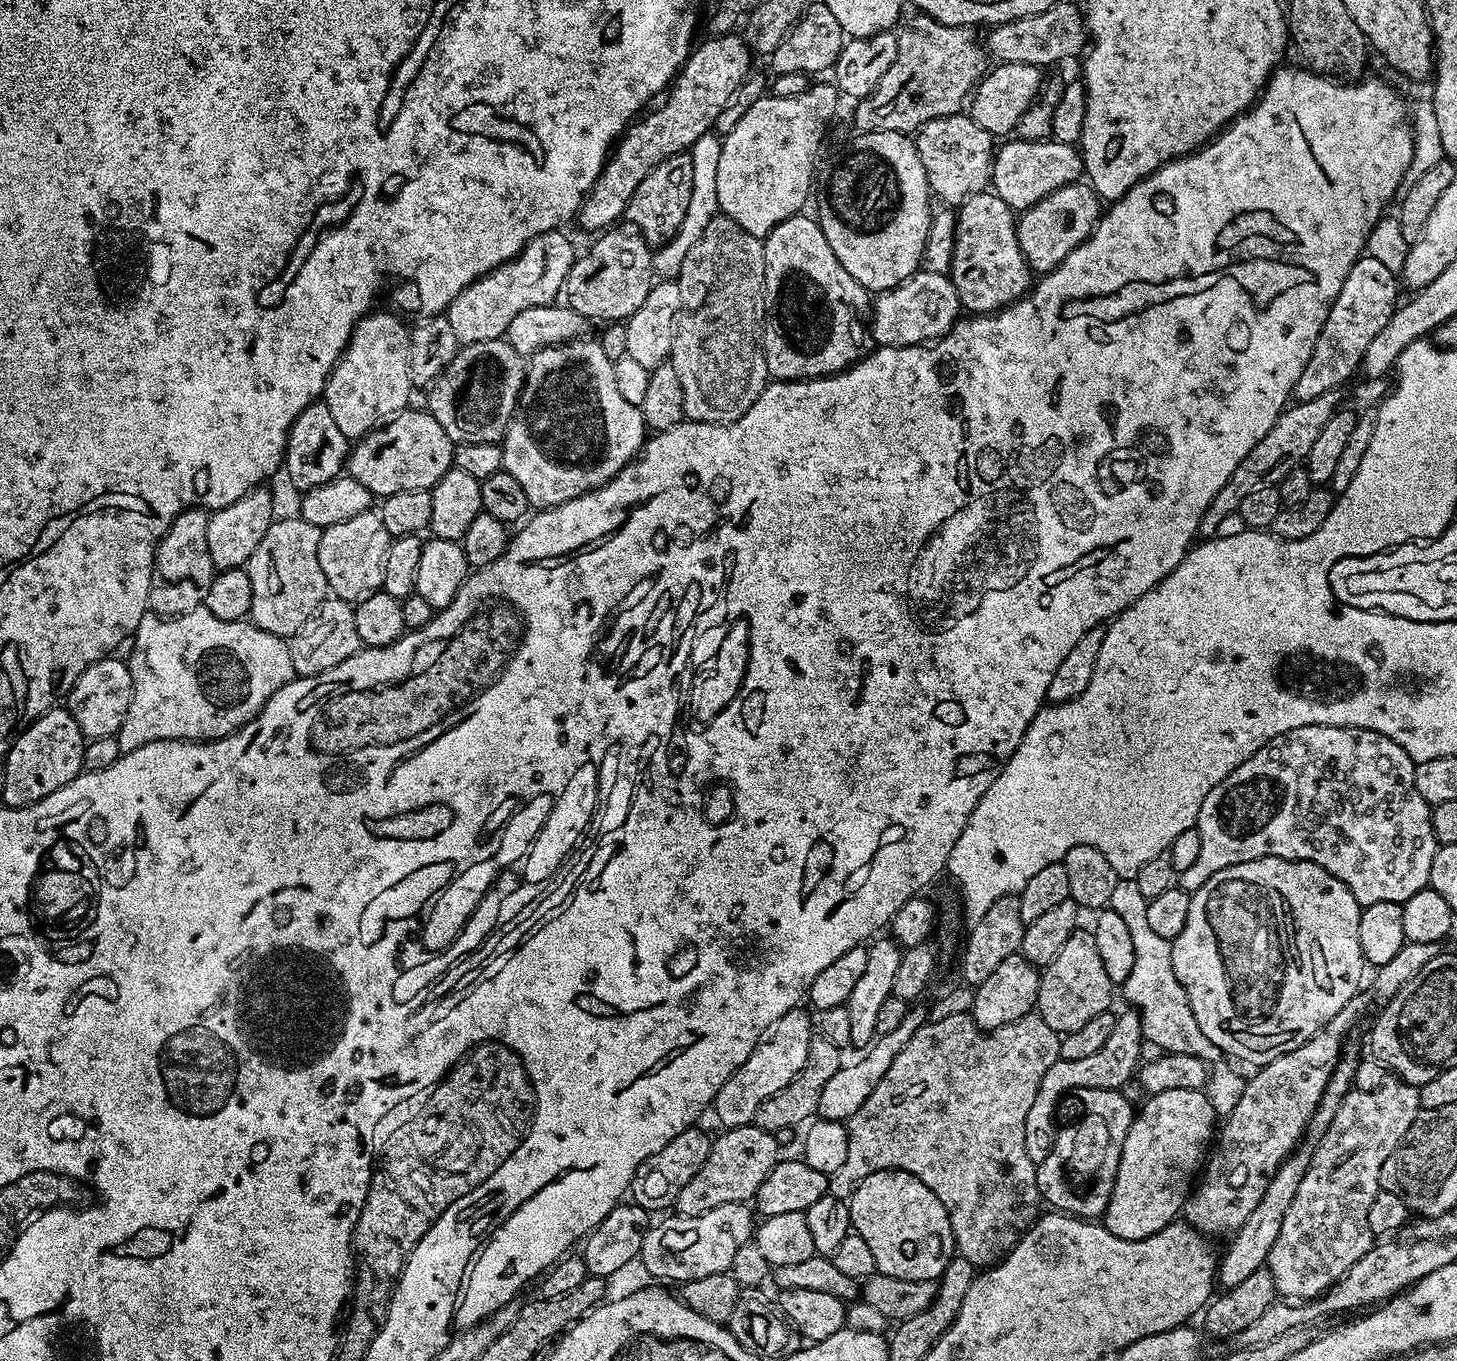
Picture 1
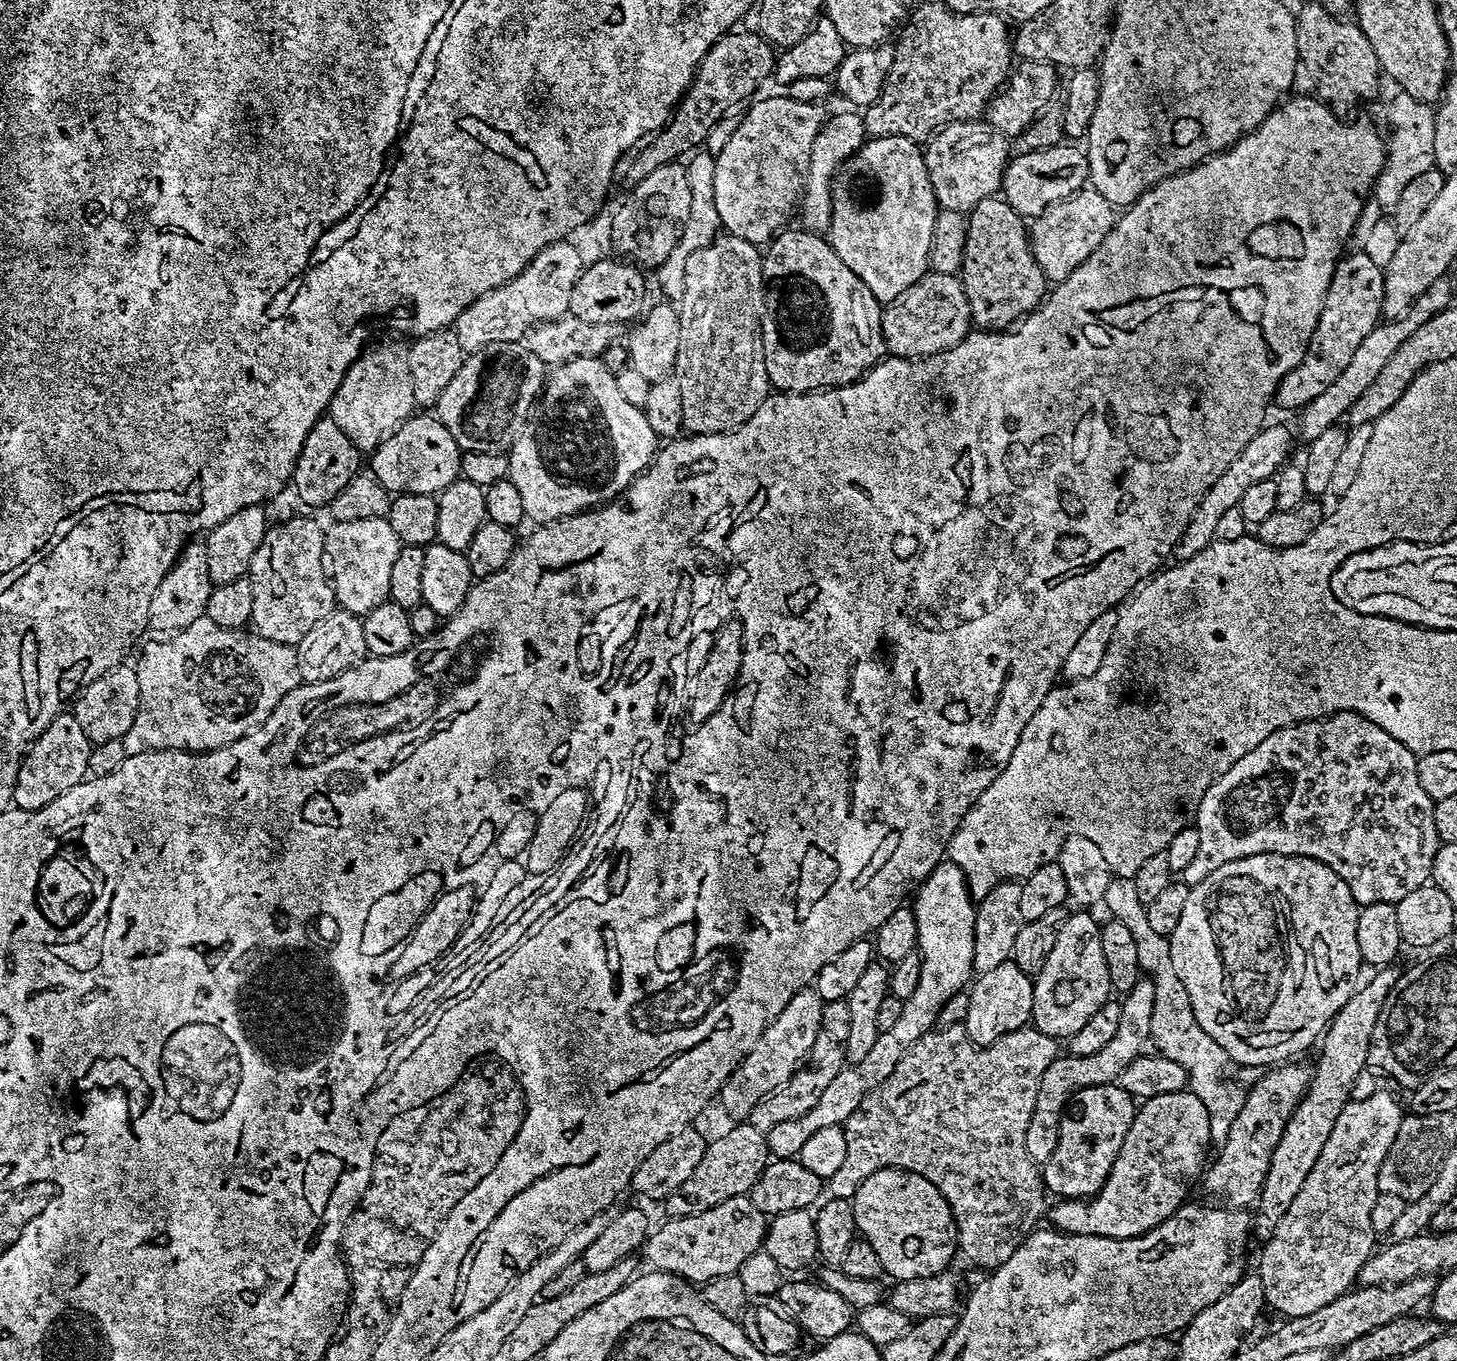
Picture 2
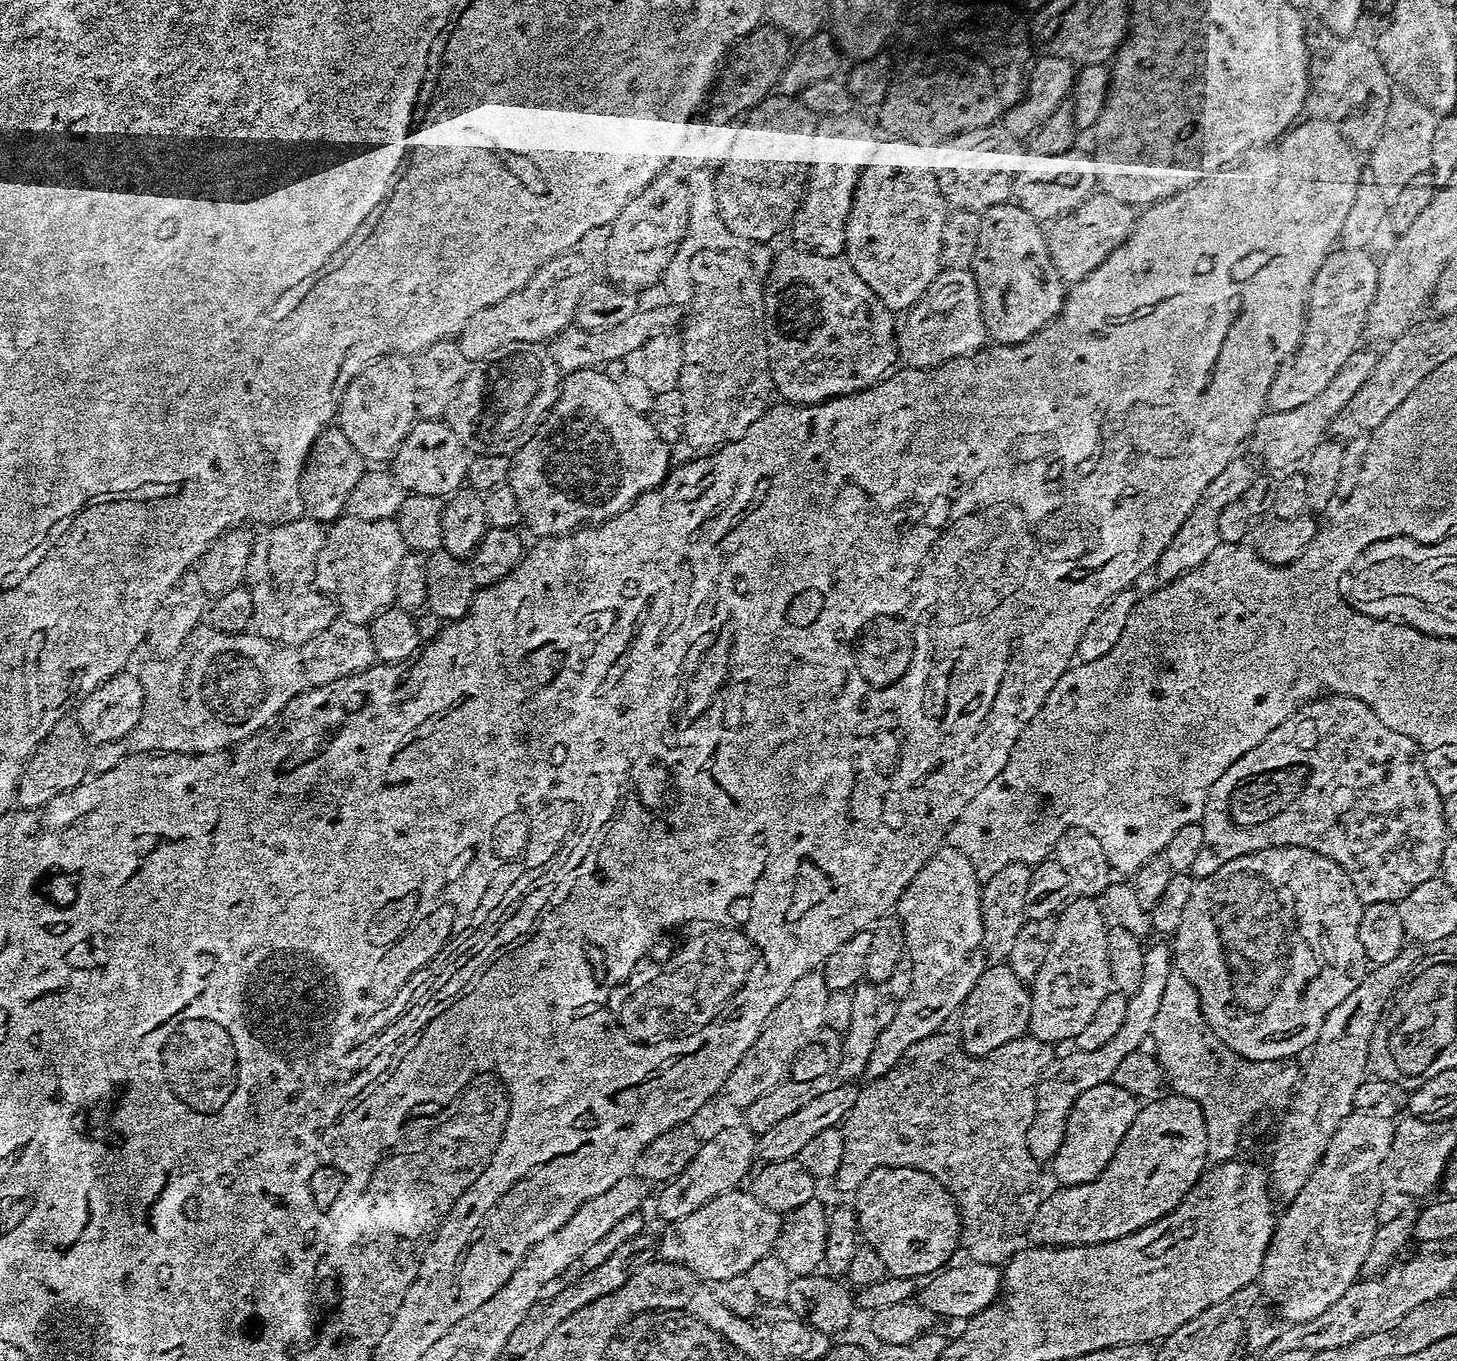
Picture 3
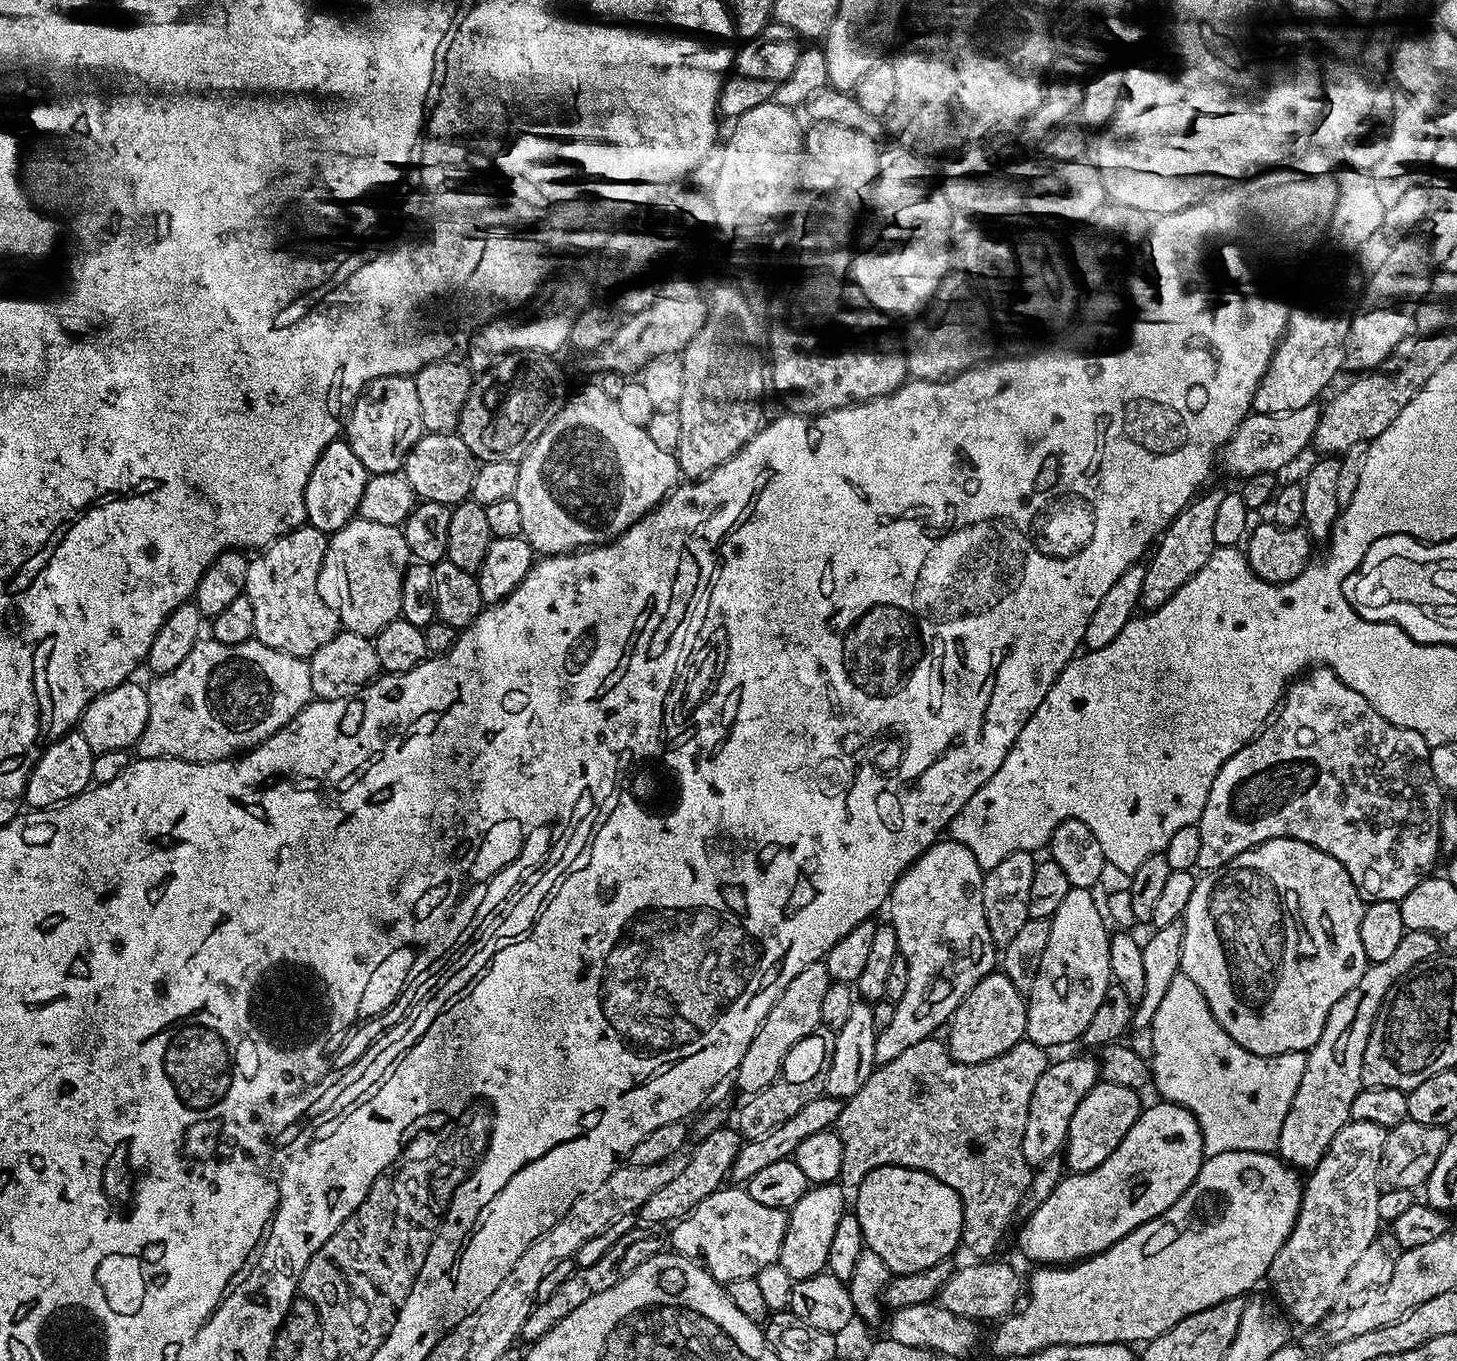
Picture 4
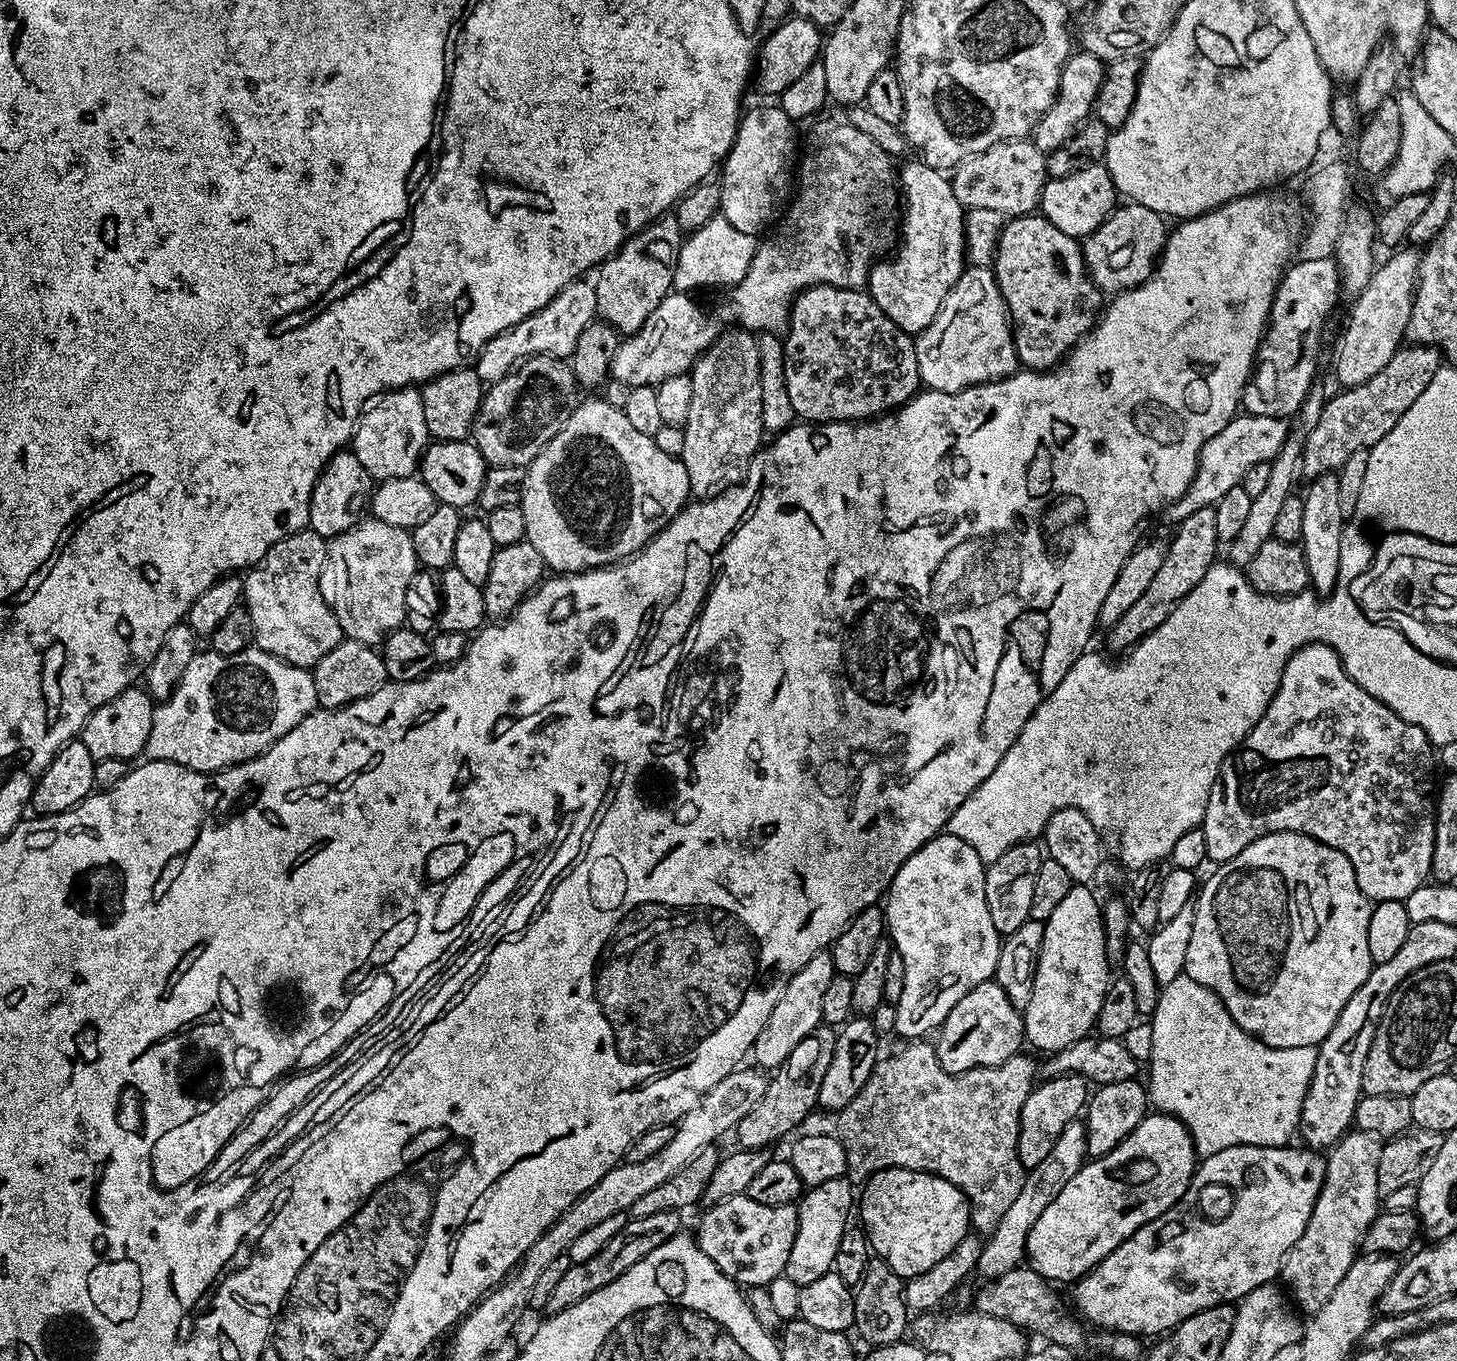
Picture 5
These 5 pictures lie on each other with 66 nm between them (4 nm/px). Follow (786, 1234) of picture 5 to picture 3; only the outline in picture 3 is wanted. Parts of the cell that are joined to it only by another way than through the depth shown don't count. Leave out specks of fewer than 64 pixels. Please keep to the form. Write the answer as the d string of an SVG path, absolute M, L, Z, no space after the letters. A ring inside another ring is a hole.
M733 1190L706 1202L706 1206L694 1210L694 1214L686 1214L686 1218L671 1221L665 1227L668 1229L661 1234L660 1240L658 1236L658 1256L669 1264L684 1265L705 1282L734 1278L735 1275L748 1273L750 1266L754 1266L758 1258L769 1255L775 1249L781 1223L781 1213L766 1210L766 1206L762 1206L762 1202L758 1202L758 1198L754 1198L751 1191Z

